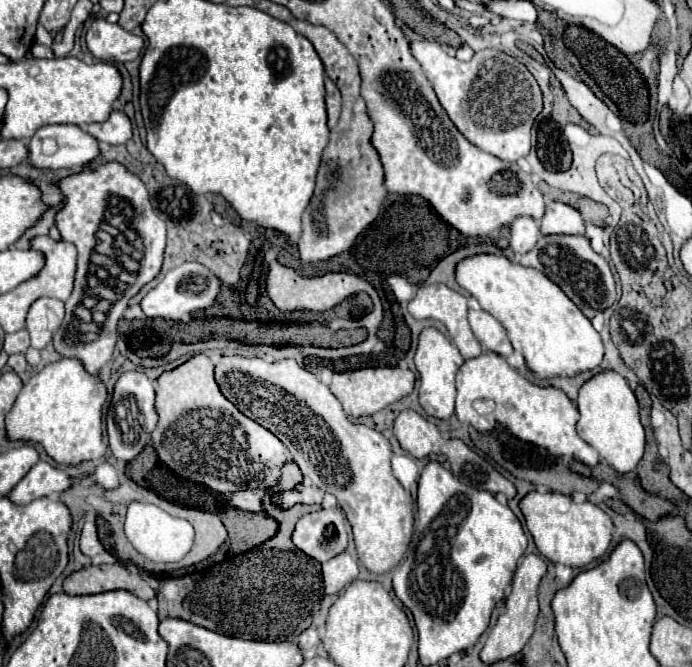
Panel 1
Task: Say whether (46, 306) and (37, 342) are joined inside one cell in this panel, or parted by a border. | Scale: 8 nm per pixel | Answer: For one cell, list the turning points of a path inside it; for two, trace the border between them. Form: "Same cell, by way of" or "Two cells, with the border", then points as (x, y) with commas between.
Same cell, by way of (38, 324)

